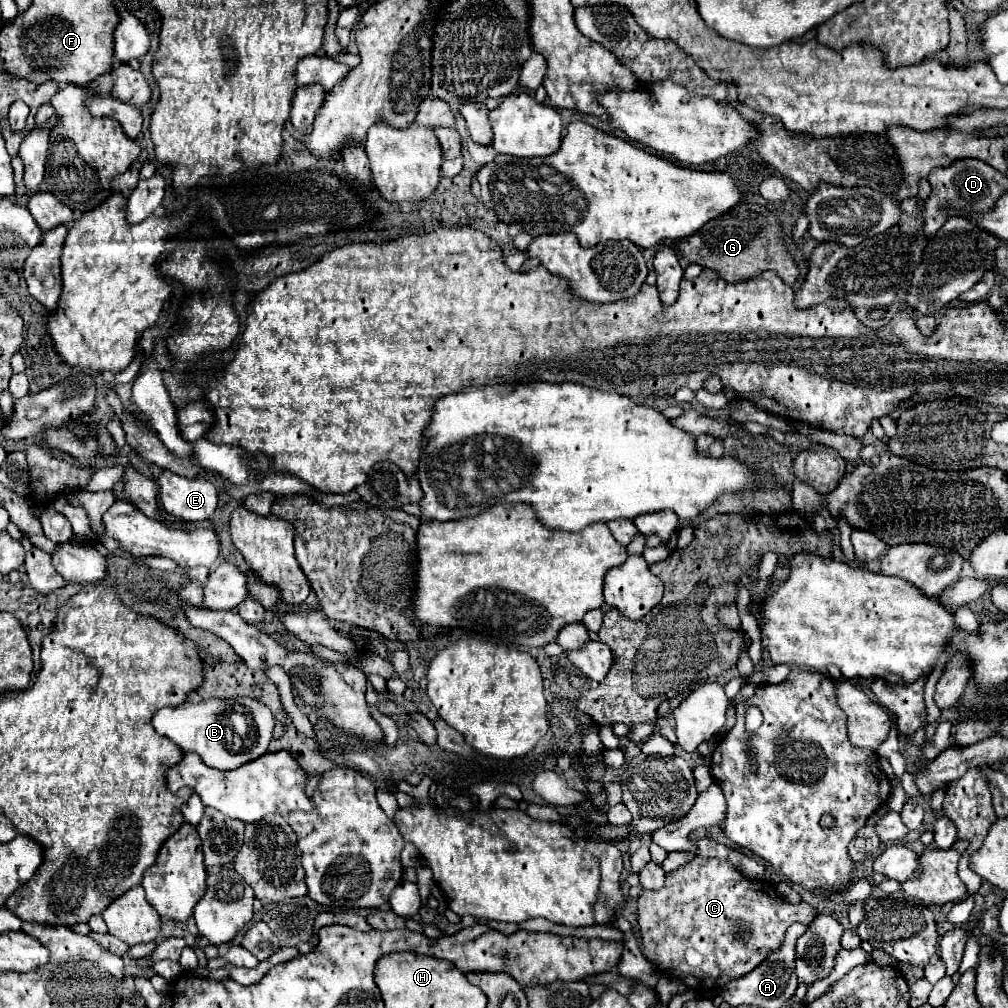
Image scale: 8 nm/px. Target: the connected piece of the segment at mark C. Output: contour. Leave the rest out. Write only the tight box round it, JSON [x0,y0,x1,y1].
[637,857,817,989]

